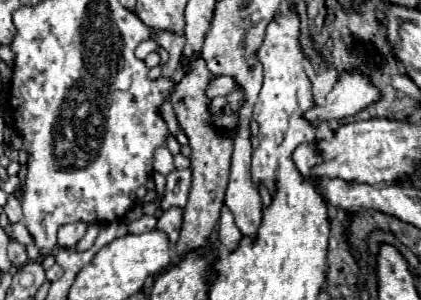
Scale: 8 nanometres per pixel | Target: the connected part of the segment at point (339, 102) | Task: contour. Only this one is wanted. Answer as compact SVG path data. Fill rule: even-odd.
M355 71L341 73L337 85L325 99L325 105L313 105L303 117L311 125L319 125L321 121L329 119L345 119L375 103L377 99L379 93L377 89L373 89L373 85L369 85L369 79L365 75L359 75Z

